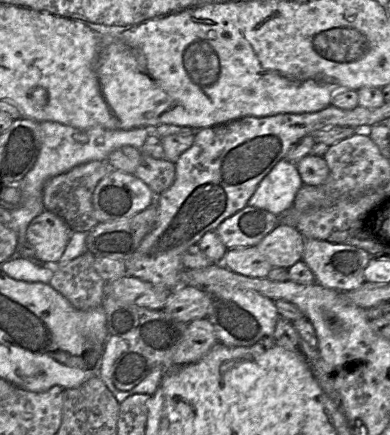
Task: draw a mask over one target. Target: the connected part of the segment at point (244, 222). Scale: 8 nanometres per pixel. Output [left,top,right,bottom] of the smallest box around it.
[214,205,280,249]

